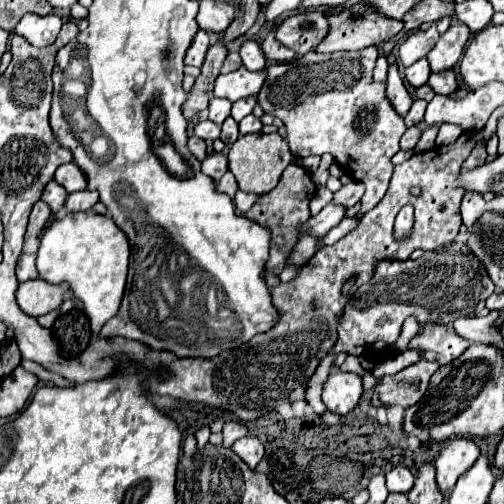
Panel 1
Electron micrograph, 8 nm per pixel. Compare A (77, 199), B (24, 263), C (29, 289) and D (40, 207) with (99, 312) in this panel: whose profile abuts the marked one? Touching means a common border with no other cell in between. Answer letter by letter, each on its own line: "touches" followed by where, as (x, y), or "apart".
A: touches (80, 210)
B: touches (35, 265)
C: touches (54, 283)
D: touches (44, 226)

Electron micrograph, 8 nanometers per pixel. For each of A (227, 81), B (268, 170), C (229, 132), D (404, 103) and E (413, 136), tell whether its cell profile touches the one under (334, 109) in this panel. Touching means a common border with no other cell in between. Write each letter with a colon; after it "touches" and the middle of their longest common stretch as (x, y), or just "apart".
A: touches (263, 83)
B: touches (288, 148)
C: apart
D: touches (391, 103)
E: touches (400, 138)

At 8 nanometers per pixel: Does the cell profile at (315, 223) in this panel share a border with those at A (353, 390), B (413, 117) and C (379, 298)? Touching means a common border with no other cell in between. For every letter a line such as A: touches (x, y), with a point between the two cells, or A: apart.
A: apart
B: apart
C: apart

